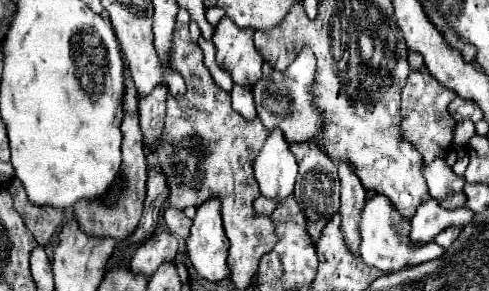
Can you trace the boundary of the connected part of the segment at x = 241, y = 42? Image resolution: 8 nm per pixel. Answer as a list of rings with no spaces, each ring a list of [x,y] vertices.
[[[224,16],[214,32],[216,60],[226,68],[234,82],[240,86],[252,88],[258,78],[262,78],[262,54],[256,50],[252,40],[252,28],[236,28],[236,24]]]

